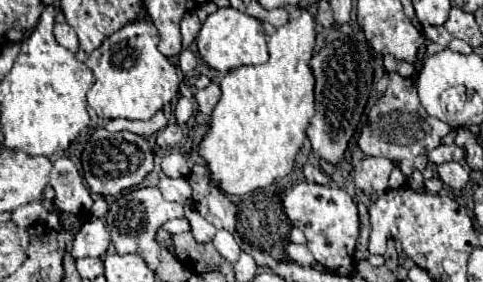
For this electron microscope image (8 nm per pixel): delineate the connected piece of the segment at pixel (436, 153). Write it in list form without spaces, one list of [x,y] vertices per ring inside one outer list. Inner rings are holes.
[[[440,145],[428,153],[428,159],[436,165],[446,163],[446,161],[458,161],[460,163],[460,161],[464,161],[464,155],[466,155],[466,151],[458,145]]]

